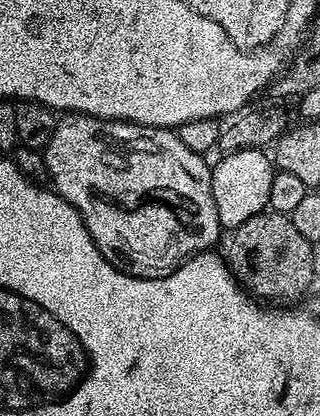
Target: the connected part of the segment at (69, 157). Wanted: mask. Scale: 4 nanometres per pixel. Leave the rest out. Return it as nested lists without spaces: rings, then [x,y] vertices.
[[[65,114],[58,119],[55,130],[43,150],[45,156],[45,168],[49,171],[48,183],[52,191],[62,196],[71,207],[81,215],[95,246],[115,267],[129,273],[131,276],[142,278],[160,278],[169,275],[174,268],[185,263],[190,256],[196,256],[198,252],[208,252],[214,247],[223,229],[219,222],[219,214],[215,210],[215,194],[211,194],[211,178],[213,170],[208,160],[202,153],[195,150],[187,150],[183,142],[179,142],[176,131],[167,128],[156,128],[155,126],[143,126],[132,124],[130,120],[100,120],[94,116],[84,114]]]

